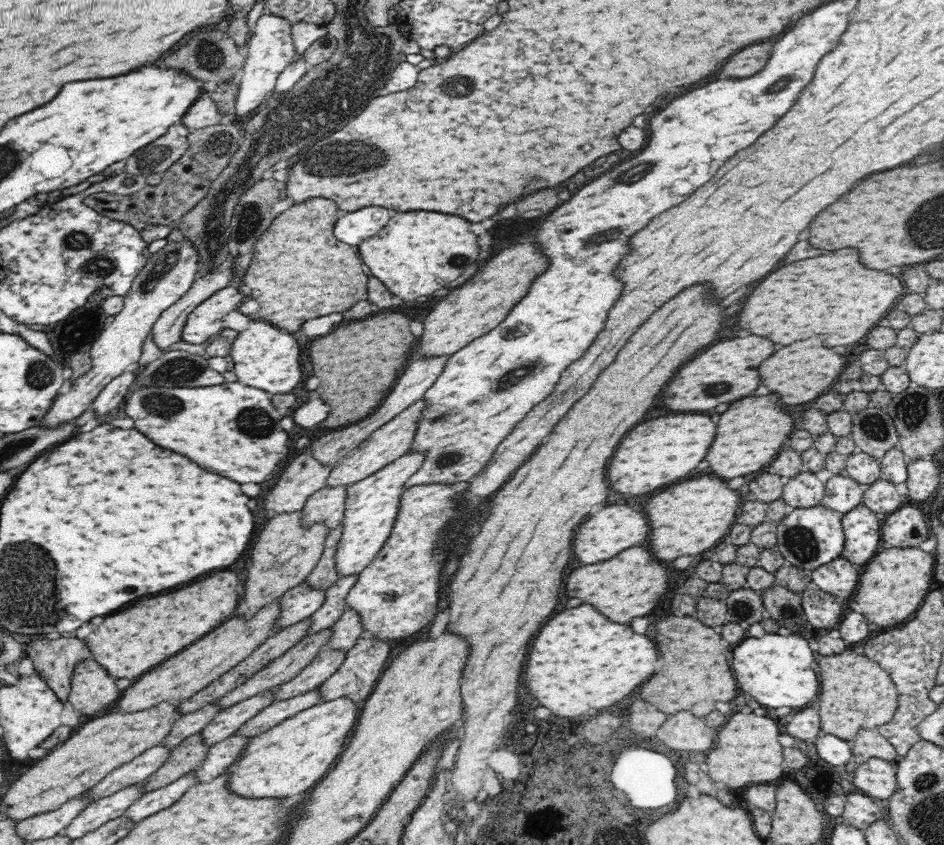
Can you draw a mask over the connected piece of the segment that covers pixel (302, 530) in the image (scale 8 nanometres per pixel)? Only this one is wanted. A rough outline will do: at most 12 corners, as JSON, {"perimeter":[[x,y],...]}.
{"perimeter":[[278,514],[250,550],[244,619],[304,581],[324,523]]}

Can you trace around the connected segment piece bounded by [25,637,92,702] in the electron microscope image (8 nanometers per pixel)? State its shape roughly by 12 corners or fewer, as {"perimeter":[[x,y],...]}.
{"perimeter":[[80,638],[34,639],[35,672],[66,702],[74,666],[92,658]]}

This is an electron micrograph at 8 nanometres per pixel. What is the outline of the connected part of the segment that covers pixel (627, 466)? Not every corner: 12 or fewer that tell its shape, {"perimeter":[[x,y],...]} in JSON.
{"perimeter":[[702,414],[638,424],[620,440],[610,486],[646,494],[688,476],[716,424]]}

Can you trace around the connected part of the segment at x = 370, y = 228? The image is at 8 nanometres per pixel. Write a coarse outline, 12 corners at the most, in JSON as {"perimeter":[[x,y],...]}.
{"perimeter":[[388,208],[340,216],[338,240],[356,246],[376,236],[392,216]]}

